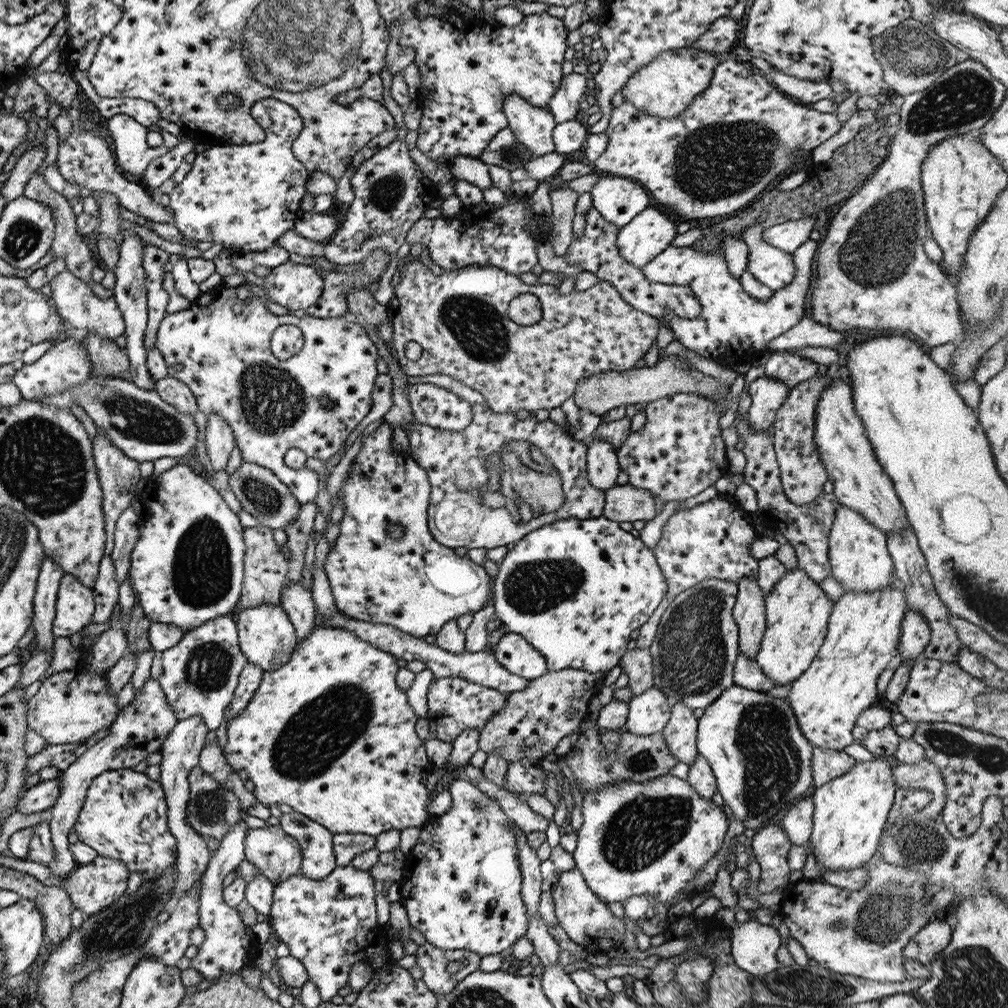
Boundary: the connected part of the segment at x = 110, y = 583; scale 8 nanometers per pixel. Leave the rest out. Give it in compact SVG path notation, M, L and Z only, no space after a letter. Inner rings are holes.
M103 556L92 593L95 600L95 610L90 623L108 623L119 598L116 568L114 567L111 556Z

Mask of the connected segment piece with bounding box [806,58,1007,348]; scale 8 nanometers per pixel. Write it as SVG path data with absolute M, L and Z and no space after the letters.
M963 58L930 87L904 97L899 113L899 130L889 140L887 158L828 222L823 231L824 238L817 245L814 264L816 277L811 279L806 306L806 315L810 319L838 331L850 328L900 330L914 334L932 348L958 340L964 332L964 323L956 300L956 283L939 263L928 258L922 247L924 239L931 236L931 228L924 212L921 168L924 157L934 144L983 128L1002 105L1006 94L1004 84L1000 84L981 63L972 58Z

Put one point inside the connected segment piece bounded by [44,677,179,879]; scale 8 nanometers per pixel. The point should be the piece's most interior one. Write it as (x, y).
(140, 728)

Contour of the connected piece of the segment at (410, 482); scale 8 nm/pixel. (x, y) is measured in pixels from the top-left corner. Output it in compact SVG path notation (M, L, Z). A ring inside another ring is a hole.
M384 421L370 433L352 461L344 486L337 494L337 500L346 502L346 510L335 540L336 546L330 548L324 562L324 571L338 611L362 622L390 624L400 632L422 639L428 634L436 635L450 620L480 612L488 601L495 598L494 584L483 565L469 560L464 552L447 548L434 540L427 521L431 495L427 472L408 452L394 453L391 442L392 426ZM389 524L399 524L403 528L399 539L389 535Z

